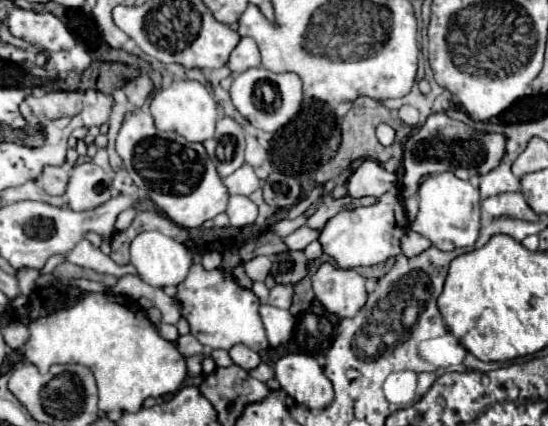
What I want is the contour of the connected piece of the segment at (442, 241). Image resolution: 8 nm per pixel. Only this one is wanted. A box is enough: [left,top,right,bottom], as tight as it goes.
[413,173,479,251]

